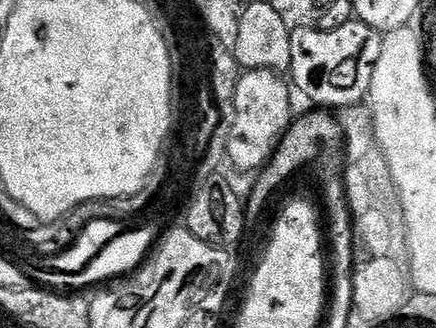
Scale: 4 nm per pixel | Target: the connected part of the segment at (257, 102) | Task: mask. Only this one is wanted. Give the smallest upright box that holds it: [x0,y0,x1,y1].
[226,68,292,172]

